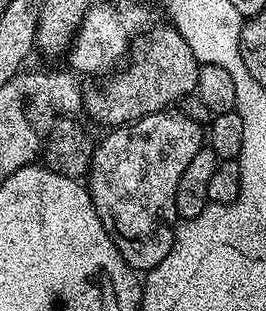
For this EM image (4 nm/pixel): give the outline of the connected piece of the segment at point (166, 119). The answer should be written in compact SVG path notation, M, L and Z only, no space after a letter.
M164 111L139 118L132 124L114 128L105 138L96 142L93 161L87 174L87 188L95 211L119 255L134 271L154 269L173 246L173 234L179 224L175 207L175 191L179 191L179 179L187 171L187 163L203 147L202 126L195 124L180 111Z

